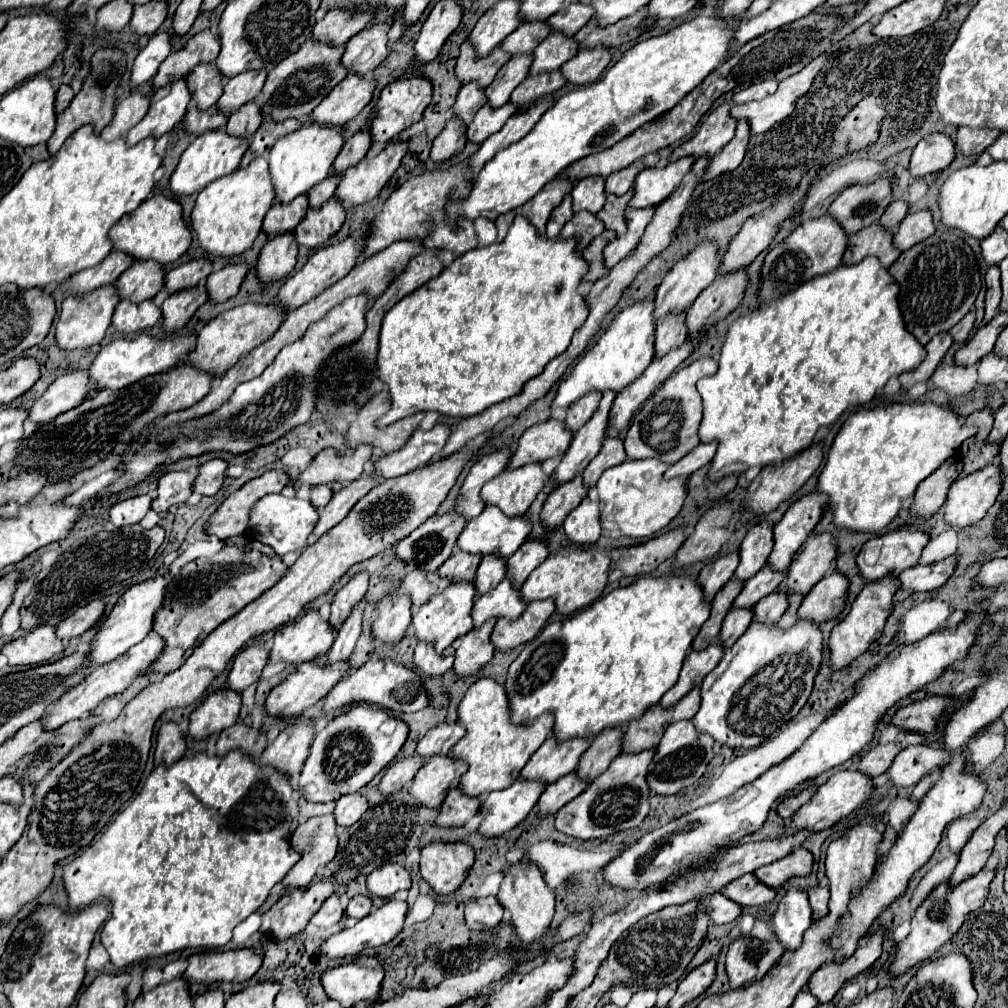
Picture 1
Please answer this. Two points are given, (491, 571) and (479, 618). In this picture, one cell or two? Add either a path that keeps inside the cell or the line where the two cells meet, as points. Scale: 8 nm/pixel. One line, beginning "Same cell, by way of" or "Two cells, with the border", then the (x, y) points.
Two cells, with the border (477, 597), (496, 588), (507, 575)

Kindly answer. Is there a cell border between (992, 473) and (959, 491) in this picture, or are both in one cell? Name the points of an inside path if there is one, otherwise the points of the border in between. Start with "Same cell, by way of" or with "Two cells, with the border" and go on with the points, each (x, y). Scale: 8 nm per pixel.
Same cell, by way of (983, 476)

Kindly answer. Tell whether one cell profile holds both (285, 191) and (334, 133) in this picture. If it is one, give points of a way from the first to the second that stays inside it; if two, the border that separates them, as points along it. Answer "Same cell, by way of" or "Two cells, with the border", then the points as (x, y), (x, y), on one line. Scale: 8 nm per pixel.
Same cell, by way of (293, 187), (319, 140)

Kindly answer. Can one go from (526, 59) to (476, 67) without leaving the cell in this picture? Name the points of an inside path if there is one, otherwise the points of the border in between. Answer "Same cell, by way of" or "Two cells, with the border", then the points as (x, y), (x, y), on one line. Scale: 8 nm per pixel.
Two cells, with the border (485, 89), (494, 81), (502, 66), (510, 60), (511, 56)

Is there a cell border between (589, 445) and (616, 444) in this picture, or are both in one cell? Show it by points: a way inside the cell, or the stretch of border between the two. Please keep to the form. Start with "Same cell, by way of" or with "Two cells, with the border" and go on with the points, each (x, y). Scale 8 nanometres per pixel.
Two cells, with the border (581, 475), (584, 473), (584, 470), (588, 467), (588, 464), (590, 464), (590, 462), (597, 456), (597, 453), (600, 453), (604, 440), (608, 436)

